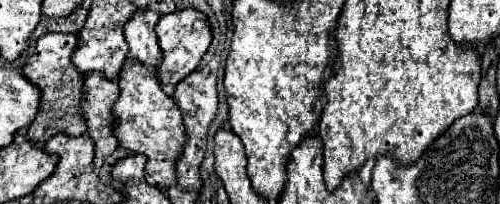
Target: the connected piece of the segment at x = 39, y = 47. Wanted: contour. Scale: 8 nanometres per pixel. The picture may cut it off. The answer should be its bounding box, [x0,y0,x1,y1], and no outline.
[24,34,86,140]

